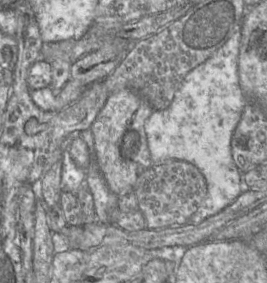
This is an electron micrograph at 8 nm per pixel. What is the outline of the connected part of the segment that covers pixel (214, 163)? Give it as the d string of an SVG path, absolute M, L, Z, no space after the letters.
M238 27L213 55L185 76L169 107L154 110L145 123L153 165L168 160L186 161L196 166L206 180L207 195L187 224L199 224L219 213L247 190L231 152L233 132L248 102L239 83L240 42L241 27Z

